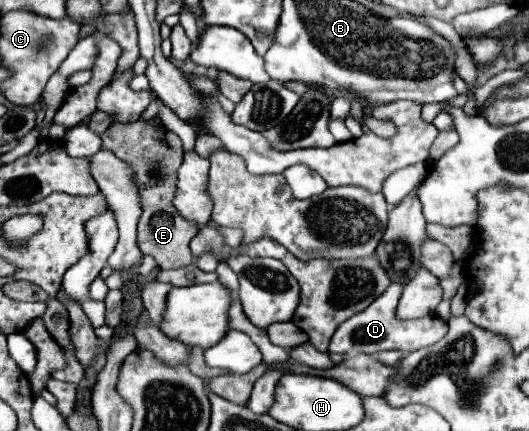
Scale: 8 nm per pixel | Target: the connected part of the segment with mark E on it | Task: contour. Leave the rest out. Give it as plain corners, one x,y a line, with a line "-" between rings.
139,119
139,121
133,121
133,125
117,125
117,129
105,131
101,139
103,139
103,149
111,149
123,163
127,163
131,167
133,183
139,187
143,213
141,213
139,225
137,225
137,239
139,239
141,253
151,255
159,263
159,269
177,269
177,267
189,265
193,261
189,241
195,237
195,233
199,229
197,229
197,225
185,221
171,203
175,189
177,189
177,169
183,163
181,139
177,135
173,135
163,123
157,123
155,119

